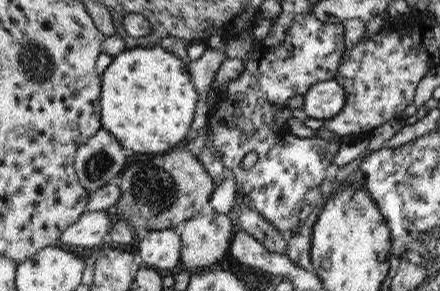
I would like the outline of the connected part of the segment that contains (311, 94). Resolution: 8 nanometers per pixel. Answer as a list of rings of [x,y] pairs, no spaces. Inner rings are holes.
[[[335,78],[314,84],[303,96],[303,111],[309,118],[333,118],[346,107],[346,93]]]

